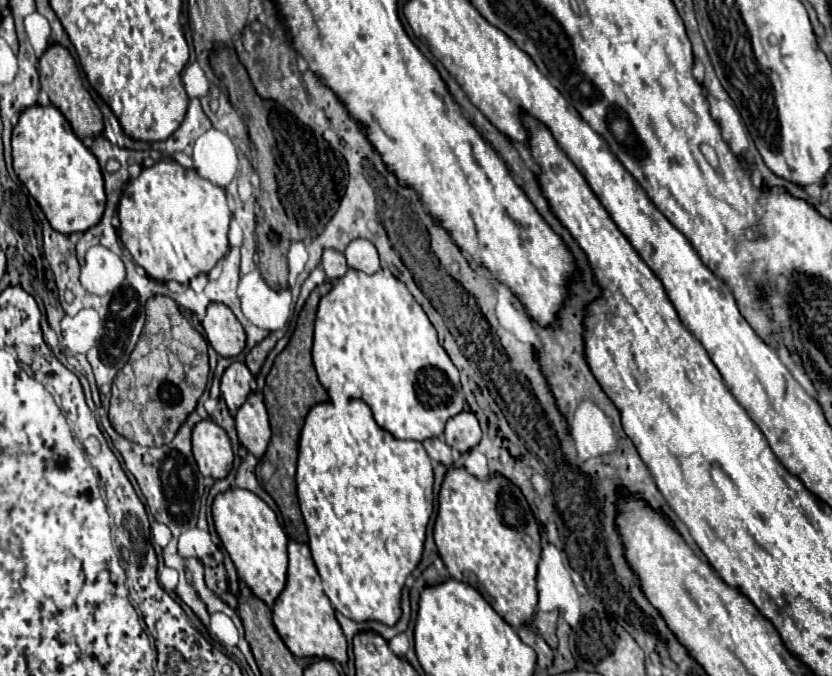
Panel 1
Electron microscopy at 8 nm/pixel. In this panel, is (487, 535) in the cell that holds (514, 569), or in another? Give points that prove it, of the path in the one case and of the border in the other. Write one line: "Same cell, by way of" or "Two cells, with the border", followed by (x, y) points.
Same cell, by way of (513, 559)

